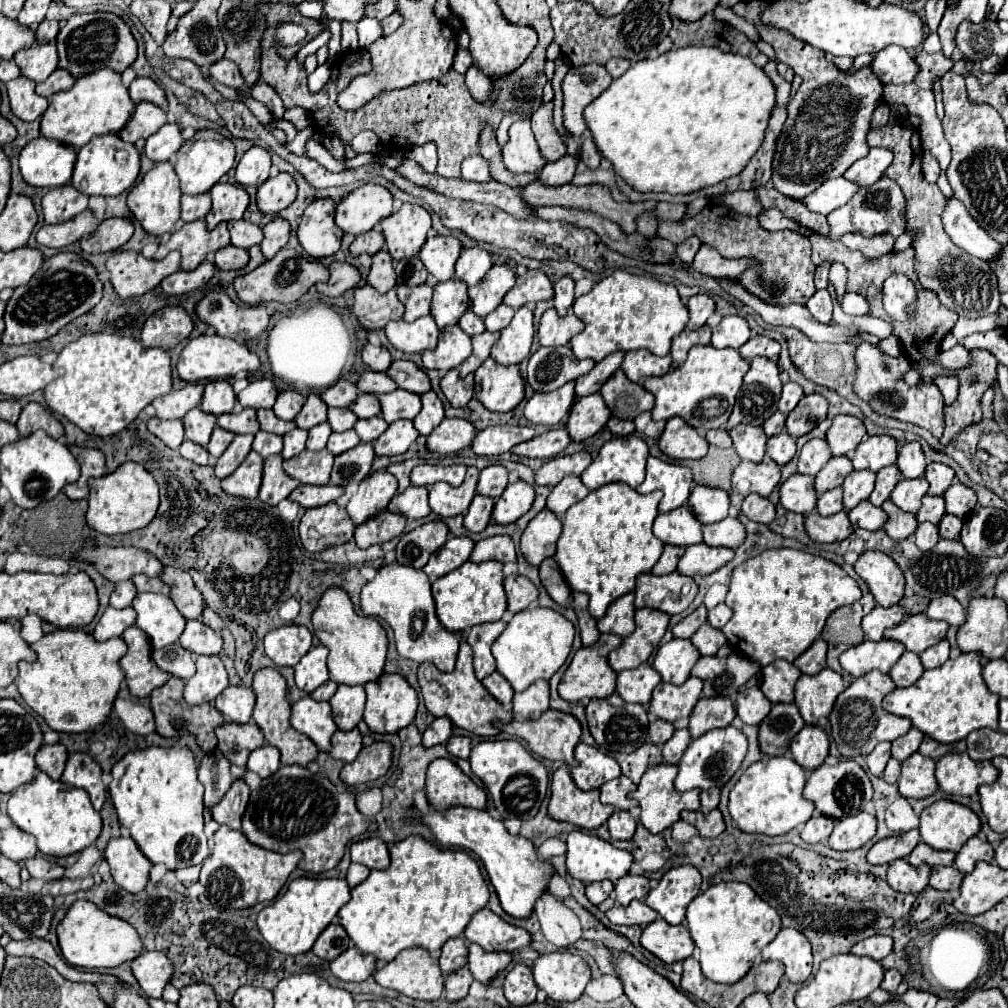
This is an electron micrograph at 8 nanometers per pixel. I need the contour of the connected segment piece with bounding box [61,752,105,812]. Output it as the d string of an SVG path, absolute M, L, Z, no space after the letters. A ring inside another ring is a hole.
M77 752L69 756L61 782L69 786L77 786L89 792L93 808L99 812L105 804L105 784L101 780L101 766L97 760L85 752Z

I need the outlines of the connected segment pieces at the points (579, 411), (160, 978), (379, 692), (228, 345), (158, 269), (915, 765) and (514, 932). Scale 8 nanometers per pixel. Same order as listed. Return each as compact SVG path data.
M589 394L583 398L577 398L567 420L567 432L571 440L583 442L585 438L591 438L597 434L609 420L609 410L601 398L601 394Z
M143 952L139 958L135 958L131 962L131 970L147 998L161 998L165 986L171 982L171 972L173 972L171 960L167 960L167 954L163 954L163 952Z
M383 674L379 682L369 682L365 686L367 692L367 706L363 720L367 722L369 730L375 734L397 734L401 728L409 726L417 714L417 694L407 684L407 680L399 674Z
M203 334L197 338L191 338L189 344L183 348L179 360L177 360L177 374L185 382L199 382L199 380L223 380L231 378L237 372L253 372L259 368L259 358L247 350L247 346L237 344L231 338L221 338L217 334Z
M117 250L107 260L109 282L113 284L119 298L143 296L163 278L179 270L179 252L169 252L163 260L147 260L143 254L133 250Z
M915 752L901 764L901 778L897 782L903 798L927 798L937 790L935 762Z
M481 908L479 912L475 912L475 916L467 924L463 936L469 942L475 942L485 950L499 950L499 952L501 950L513 952L521 946L531 944L531 934L527 930L503 922L489 908Z

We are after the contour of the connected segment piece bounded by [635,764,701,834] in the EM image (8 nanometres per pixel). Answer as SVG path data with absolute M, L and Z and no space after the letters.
M667 764L651 766L643 774L639 788L635 790L635 800L639 802L639 808L641 808L639 822L653 834L661 834L665 828L673 826L679 820L681 810L699 810L699 792L701 790L689 790L689 792L679 794L673 786L675 776L677 776L677 766L667 766Z

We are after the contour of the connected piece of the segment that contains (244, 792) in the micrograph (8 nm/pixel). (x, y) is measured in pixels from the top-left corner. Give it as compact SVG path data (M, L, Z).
M233 780L227 794L211 808L211 816L233 830L241 830L241 816L249 800L249 786L243 780Z

